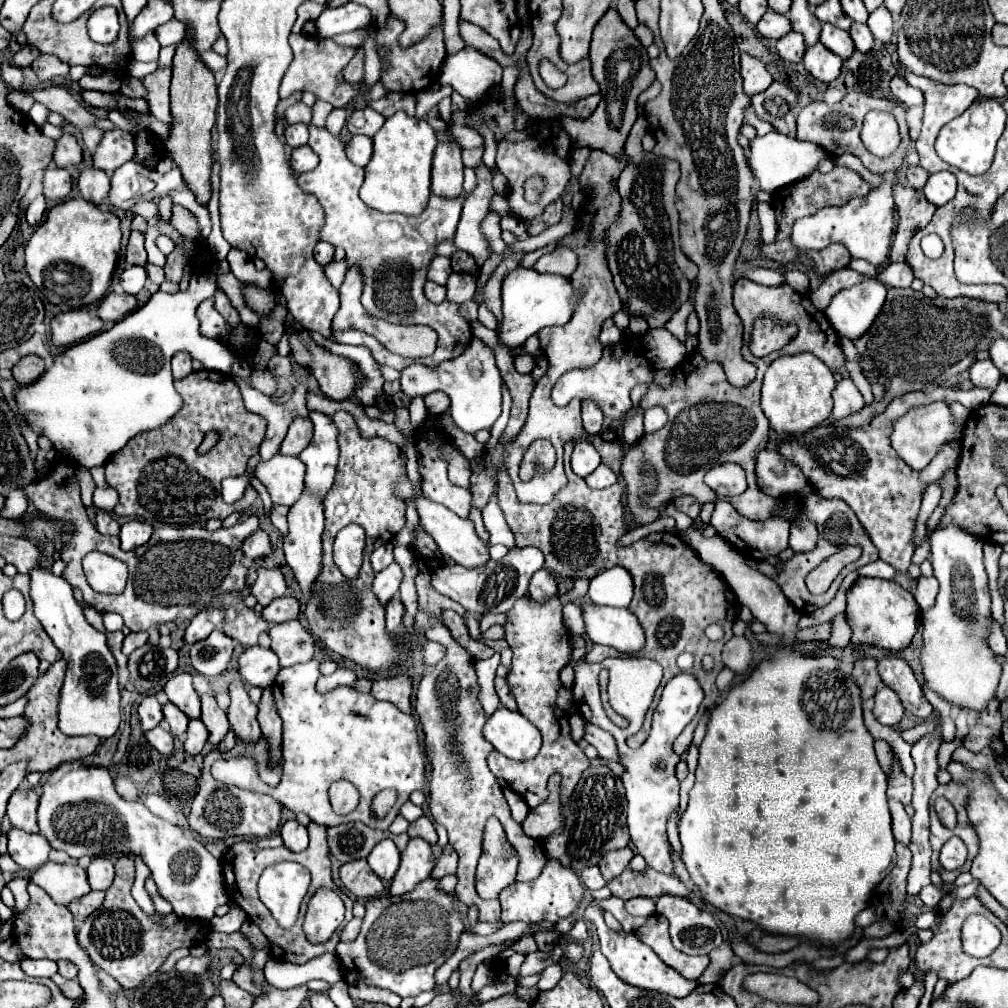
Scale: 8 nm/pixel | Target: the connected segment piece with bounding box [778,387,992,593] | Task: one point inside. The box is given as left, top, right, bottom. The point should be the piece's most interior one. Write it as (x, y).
(856, 464)

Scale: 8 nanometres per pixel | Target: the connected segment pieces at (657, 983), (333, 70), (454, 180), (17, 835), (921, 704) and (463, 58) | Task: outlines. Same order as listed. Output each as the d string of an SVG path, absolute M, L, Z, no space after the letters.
M590 901L586 911L584 911L584 919L592 921L598 929L598 937L600 937L600 949L602 955L608 959L612 971L628 985L638 987L638 989L646 989L646 991L656 991L656 993L668 993L672 997L686 997L698 983L696 981L686 981L678 971L674 971L672 967L668 967L664 961L660 961L660 957L644 943L638 941L638 937L634 933L616 933L612 929L606 927L604 919L602 919L602 909L598 907L596 901Z
M296 33L290 35L290 47L294 51L294 59L282 81L282 99L288 99L296 91L300 91L300 93L312 91L317 99L332 103L334 107L346 107L354 97L358 97L362 93L362 85L352 85L352 83L338 85L338 81L336 81L338 71L354 57L354 49L340 47L332 39L318 41L314 37L296 35Z
M438 141L432 163L432 191L442 197L462 195L462 149L454 141Z
M16 827L8 831L8 853L26 871L36 871L46 863L50 849L50 843L40 833L32 835Z
M896 655L882 657L878 661L878 673L880 673L882 681L898 693L898 697L908 713L912 713L918 719L928 719L934 713L934 707L924 697L918 681L914 677L914 671L910 669L906 659L896 657Z
M462 49L456 55L446 55L438 81L440 85L450 83L464 99L478 101L490 87L501 83L502 72L503 68L484 53Z

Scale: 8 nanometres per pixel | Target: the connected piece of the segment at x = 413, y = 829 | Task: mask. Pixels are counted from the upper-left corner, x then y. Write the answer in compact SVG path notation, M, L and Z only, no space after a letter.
M420 817L420 819L416 819L414 823L410 823L408 835L410 835L410 837L422 837L422 839L426 839L430 845L434 845L434 843L438 841L436 829L434 829L434 825L432 825L432 821L430 821L428 817Z

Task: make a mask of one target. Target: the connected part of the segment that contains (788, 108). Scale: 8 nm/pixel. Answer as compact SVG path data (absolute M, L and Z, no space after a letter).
M774 81L766 91L752 97L752 107L756 115L762 121L772 123L780 133L788 137L796 135L796 105L796 93L778 81Z

